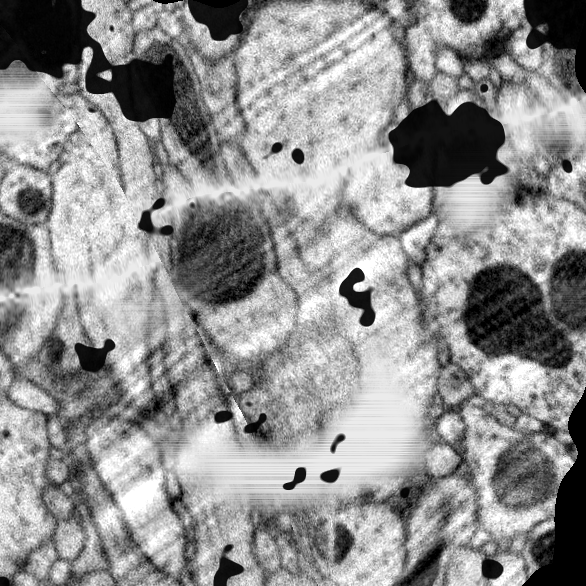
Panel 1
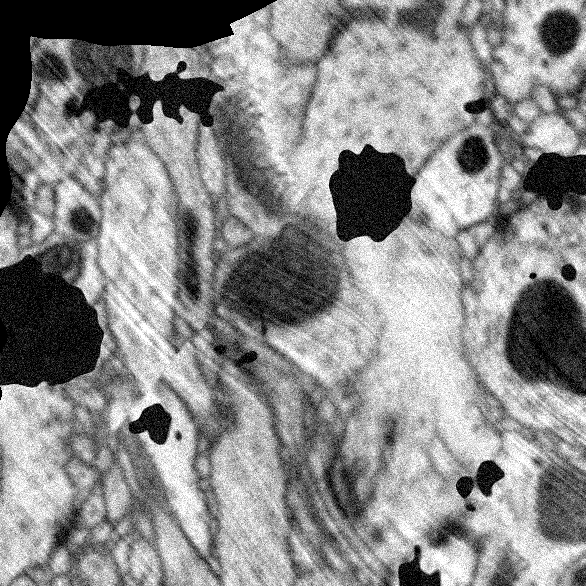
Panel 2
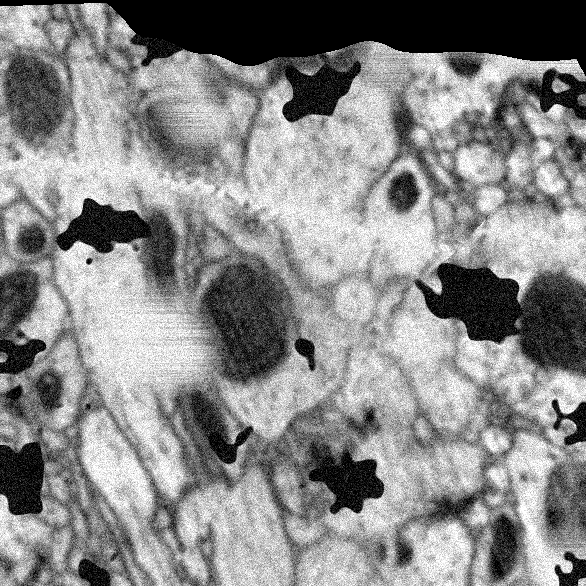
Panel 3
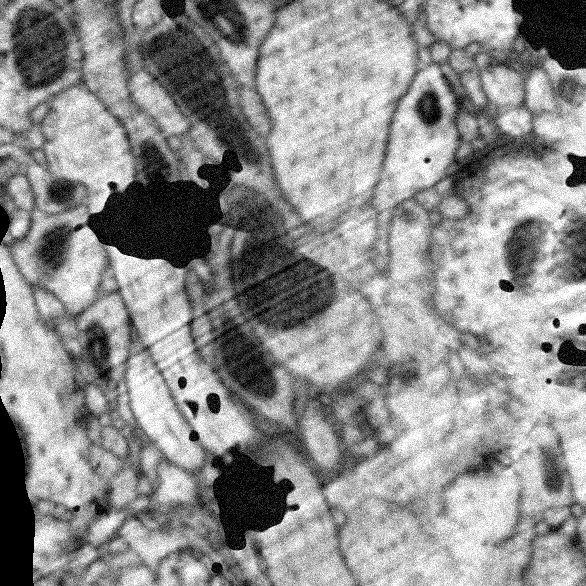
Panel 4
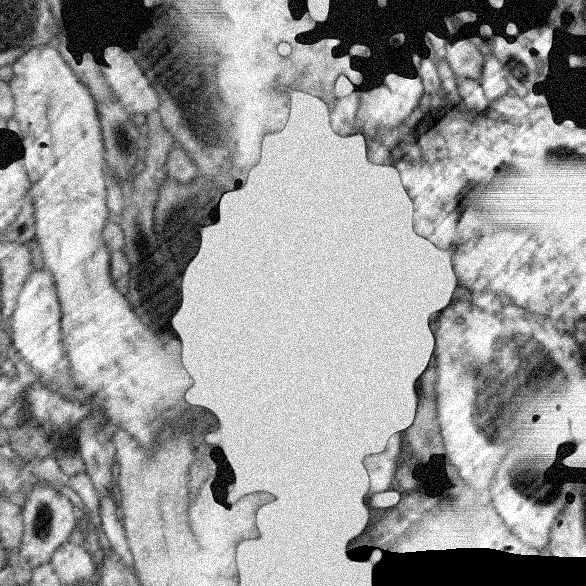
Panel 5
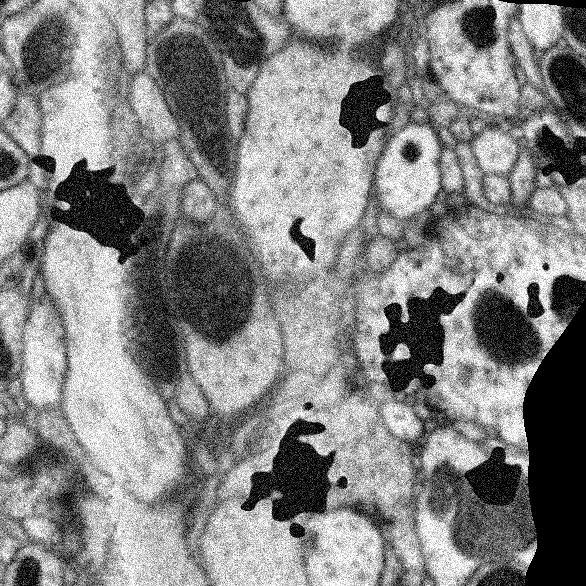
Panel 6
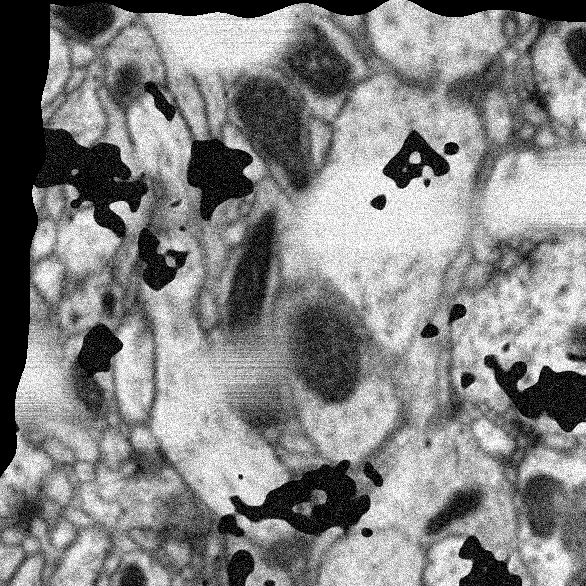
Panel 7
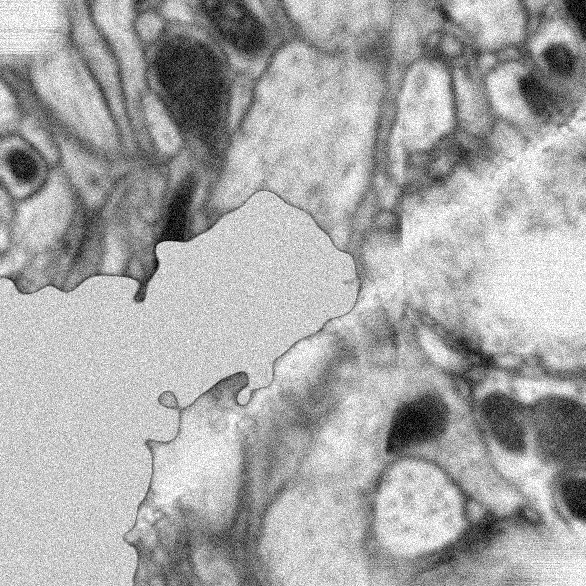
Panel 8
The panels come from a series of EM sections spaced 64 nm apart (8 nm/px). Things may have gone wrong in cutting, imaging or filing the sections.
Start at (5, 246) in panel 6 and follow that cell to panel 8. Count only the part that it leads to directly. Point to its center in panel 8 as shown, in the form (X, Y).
(44, 221)

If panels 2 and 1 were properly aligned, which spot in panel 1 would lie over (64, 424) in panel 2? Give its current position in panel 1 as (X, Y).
(34, 450)

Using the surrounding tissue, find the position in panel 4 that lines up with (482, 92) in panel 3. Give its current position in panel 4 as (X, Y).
(498, 11)

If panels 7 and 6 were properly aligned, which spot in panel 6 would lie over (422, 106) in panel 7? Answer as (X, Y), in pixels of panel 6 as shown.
(326, 79)

